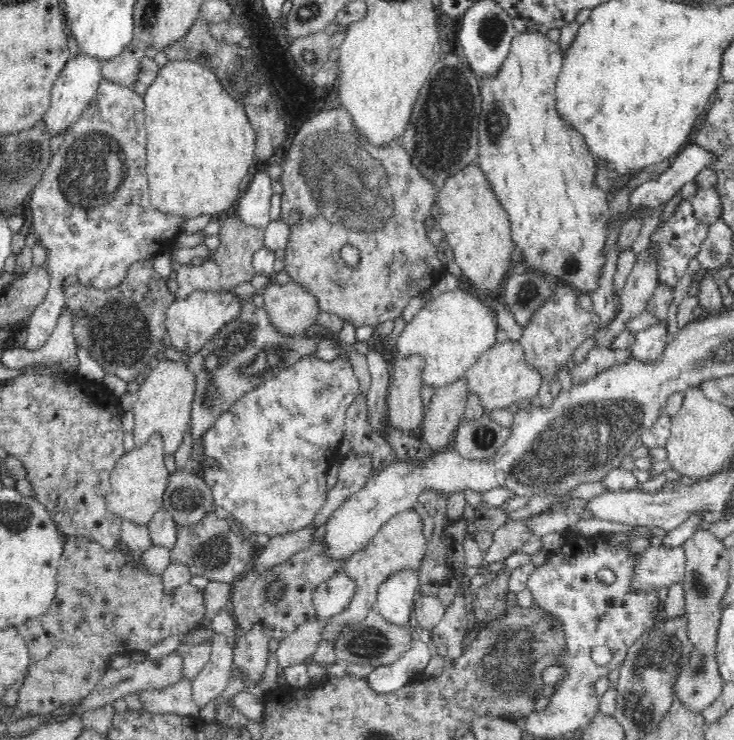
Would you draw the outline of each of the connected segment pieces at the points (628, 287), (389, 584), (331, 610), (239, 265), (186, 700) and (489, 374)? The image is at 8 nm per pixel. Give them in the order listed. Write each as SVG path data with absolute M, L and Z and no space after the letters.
M651 238L649 246L634 256L630 276L619 296L621 311L616 313L615 319L606 329L599 327L595 332L597 344L609 346L609 343L624 329L624 322L630 316L646 310L646 304L659 282L660 261L661 242Z
M399 567L378 585L374 607L390 622L408 626L413 600L418 597L418 571L417 567Z
M344 570L321 582L313 594L313 605L317 617L322 620L330 620L341 615L352 602L356 587L356 579Z
M228 219L218 233L221 241L211 257L221 270L219 281L222 290L231 292L255 275L252 254L263 246L263 229Z
M186 676L166 686L150 686L141 693L145 710L154 714L172 713L196 718L201 710L194 698L192 681Z
M514 340L496 343L482 352L464 376L470 391L480 397L481 405L487 411L509 408L525 398L538 397L544 382L541 370L526 360L522 343Z

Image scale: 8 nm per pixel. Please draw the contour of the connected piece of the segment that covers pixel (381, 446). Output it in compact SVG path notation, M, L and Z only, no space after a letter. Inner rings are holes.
M358 394L346 410L344 439L350 441L354 451L373 450L373 465L379 471L392 462L393 449L384 437L378 434L370 421L367 404L368 396Z

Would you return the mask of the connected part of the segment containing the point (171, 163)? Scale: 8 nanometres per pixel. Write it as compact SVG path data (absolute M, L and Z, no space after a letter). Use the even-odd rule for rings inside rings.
M169 60L158 68L156 78L148 84L144 92L143 103L145 104L145 127L147 130L147 163L145 166L149 183L149 193L151 202L158 210L175 212L176 214L186 214L189 218L199 215L221 215L227 212L236 202L236 197L240 194L240 183L248 174L248 167L257 161L255 156L255 144L257 139L256 130L251 125L249 116L244 105L236 100L220 82L215 66L202 66L197 60Z

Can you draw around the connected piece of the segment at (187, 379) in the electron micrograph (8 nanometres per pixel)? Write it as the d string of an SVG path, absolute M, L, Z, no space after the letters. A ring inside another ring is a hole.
M157 361L152 363L147 379L140 381L138 401L133 406L134 443L143 446L157 430L162 434L166 455L174 454L183 442L184 432L191 423L191 405L195 390L195 377L182 361Z

